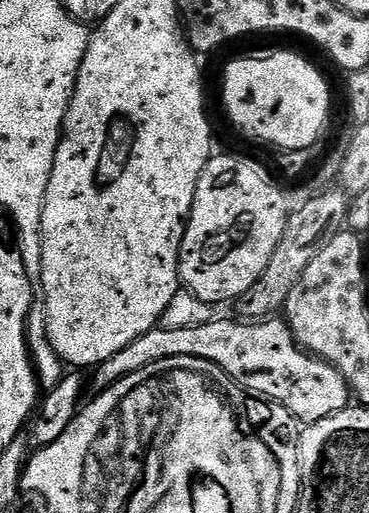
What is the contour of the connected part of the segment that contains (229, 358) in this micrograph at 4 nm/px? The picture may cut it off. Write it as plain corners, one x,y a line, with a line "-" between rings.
214,319
195,327
158,327
147,331
139,335
135,343
127,343
123,351
111,355
111,359
92,370
96,388
102,390
119,383
119,379
135,375
135,371
143,371
143,367
156,361
194,357
219,366
234,383
250,394
276,401
301,423
327,419
350,408
351,390
343,374
334,365
304,352
289,330
288,321
253,319
246,323
241,319
236,320

